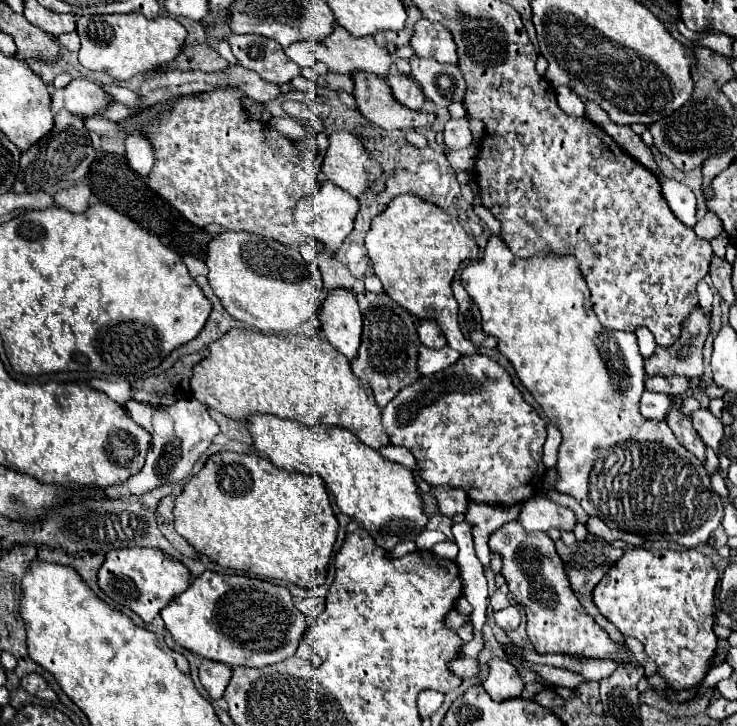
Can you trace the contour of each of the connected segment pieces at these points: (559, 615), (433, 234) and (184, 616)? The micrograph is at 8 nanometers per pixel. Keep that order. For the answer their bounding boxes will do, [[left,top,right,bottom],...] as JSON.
[[490,522,632,658],[366,196,478,356],[162,572,308,668]]

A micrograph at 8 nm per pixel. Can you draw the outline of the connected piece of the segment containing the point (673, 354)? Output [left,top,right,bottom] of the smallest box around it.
[644,306,712,378]

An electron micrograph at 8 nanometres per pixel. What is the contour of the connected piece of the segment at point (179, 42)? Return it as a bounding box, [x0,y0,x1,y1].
[76,14,186,80]

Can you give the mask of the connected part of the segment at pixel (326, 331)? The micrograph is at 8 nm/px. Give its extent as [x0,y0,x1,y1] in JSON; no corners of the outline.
[320,288,362,358]

